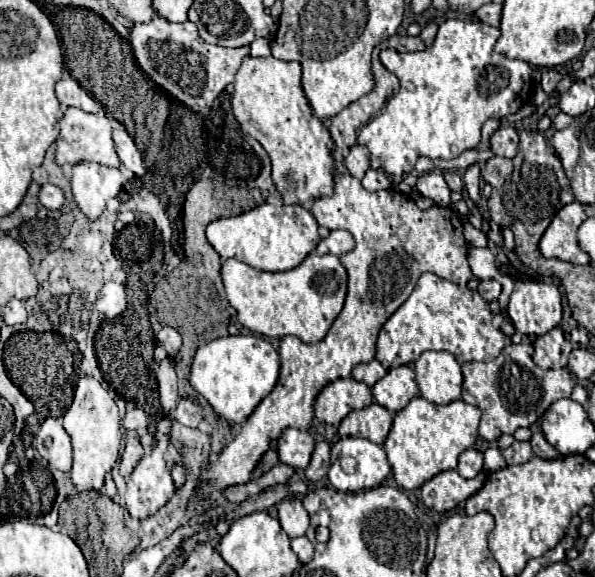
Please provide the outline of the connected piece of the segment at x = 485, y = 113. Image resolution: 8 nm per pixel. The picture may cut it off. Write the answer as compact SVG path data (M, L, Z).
M447 19L439 25L437 37L431 47L415 53L397 53L395 49L381 51L381 63L393 71L399 81L399 93L389 99L387 107L361 127L357 143L365 145L371 153L371 169L383 169L385 173L401 179L409 175L419 157L427 159L455 159L463 151L473 149L481 141L481 125L489 117L505 117L517 113L521 105L531 99L531 65L517 59L507 59L493 51L499 37L499 29L485 25L477 19Z

